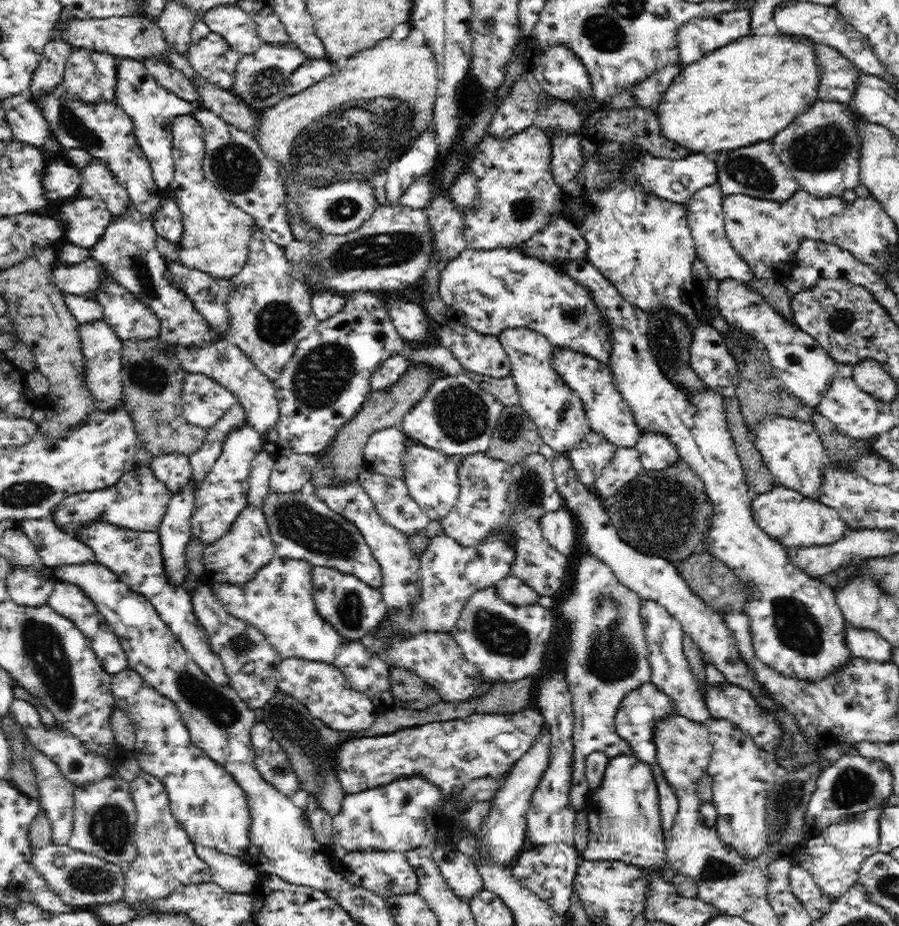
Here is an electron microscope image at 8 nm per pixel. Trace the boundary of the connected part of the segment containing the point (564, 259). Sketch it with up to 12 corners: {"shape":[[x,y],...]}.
{"shape":[[562,214],[520,246],[548,264],[588,262],[583,232]]}

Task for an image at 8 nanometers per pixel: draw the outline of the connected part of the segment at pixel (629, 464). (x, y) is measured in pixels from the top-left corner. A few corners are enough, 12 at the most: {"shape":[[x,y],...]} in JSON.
{"shape":[[634,447],[617,448],[592,486],[604,501],[638,477],[640,455]]}

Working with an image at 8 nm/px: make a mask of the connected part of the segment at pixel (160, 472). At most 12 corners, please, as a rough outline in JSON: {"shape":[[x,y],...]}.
{"shape":[[154,455],[148,467],[173,493],[192,479],[188,455]]}

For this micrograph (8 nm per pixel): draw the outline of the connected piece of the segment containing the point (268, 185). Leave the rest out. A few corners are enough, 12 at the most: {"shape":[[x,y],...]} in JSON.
{"shape":[[206,109],[203,171],[283,250],[292,242],[277,163]]}

